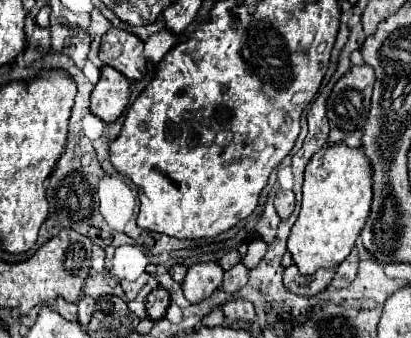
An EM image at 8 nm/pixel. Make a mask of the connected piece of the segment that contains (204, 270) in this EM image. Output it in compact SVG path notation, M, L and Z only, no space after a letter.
M199 263L189 267L185 281L183 281L183 293L189 303L199 303L207 299L215 289L219 289L223 279L223 269L217 263Z

